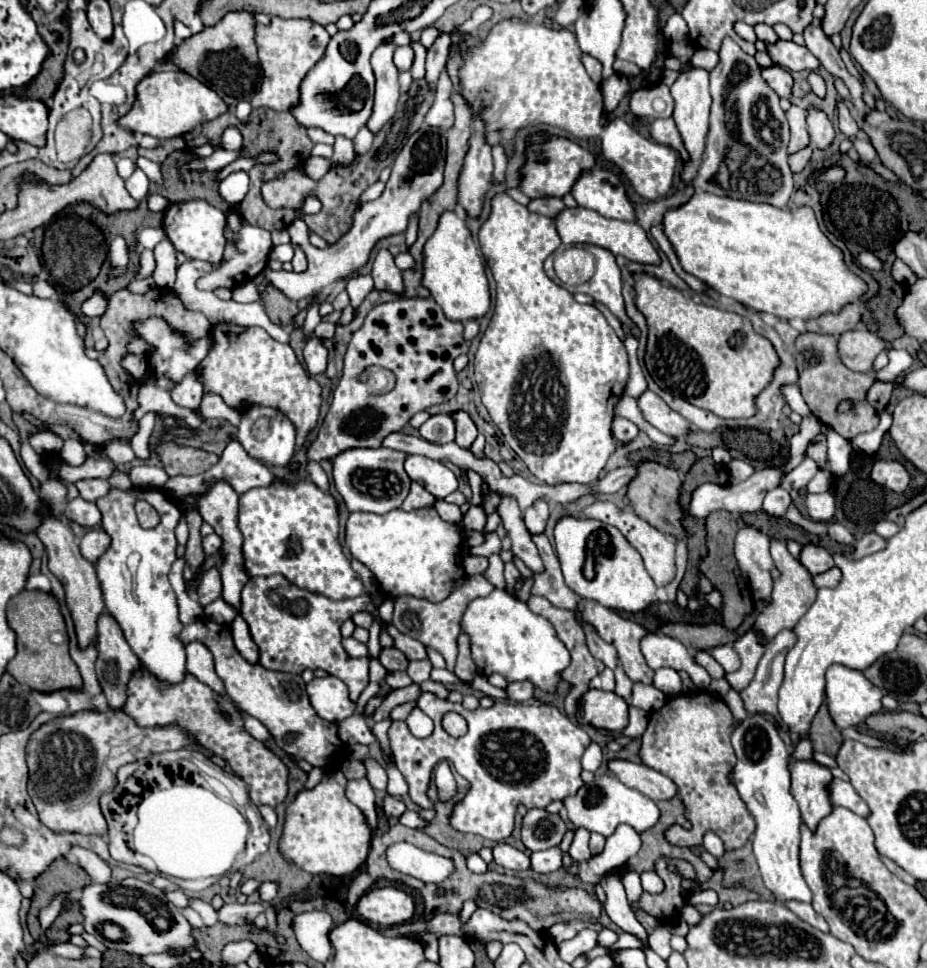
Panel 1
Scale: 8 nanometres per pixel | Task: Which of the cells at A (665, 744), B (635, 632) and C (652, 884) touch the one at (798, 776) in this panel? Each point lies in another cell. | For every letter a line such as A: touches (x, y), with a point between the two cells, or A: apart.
A: apart
B: apart
C: apart

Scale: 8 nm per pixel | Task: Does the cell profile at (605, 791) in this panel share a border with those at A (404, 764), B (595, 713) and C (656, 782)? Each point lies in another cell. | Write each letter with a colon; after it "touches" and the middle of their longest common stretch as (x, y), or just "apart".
A: touches (573, 794)
B: apart
C: touches (630, 787)

